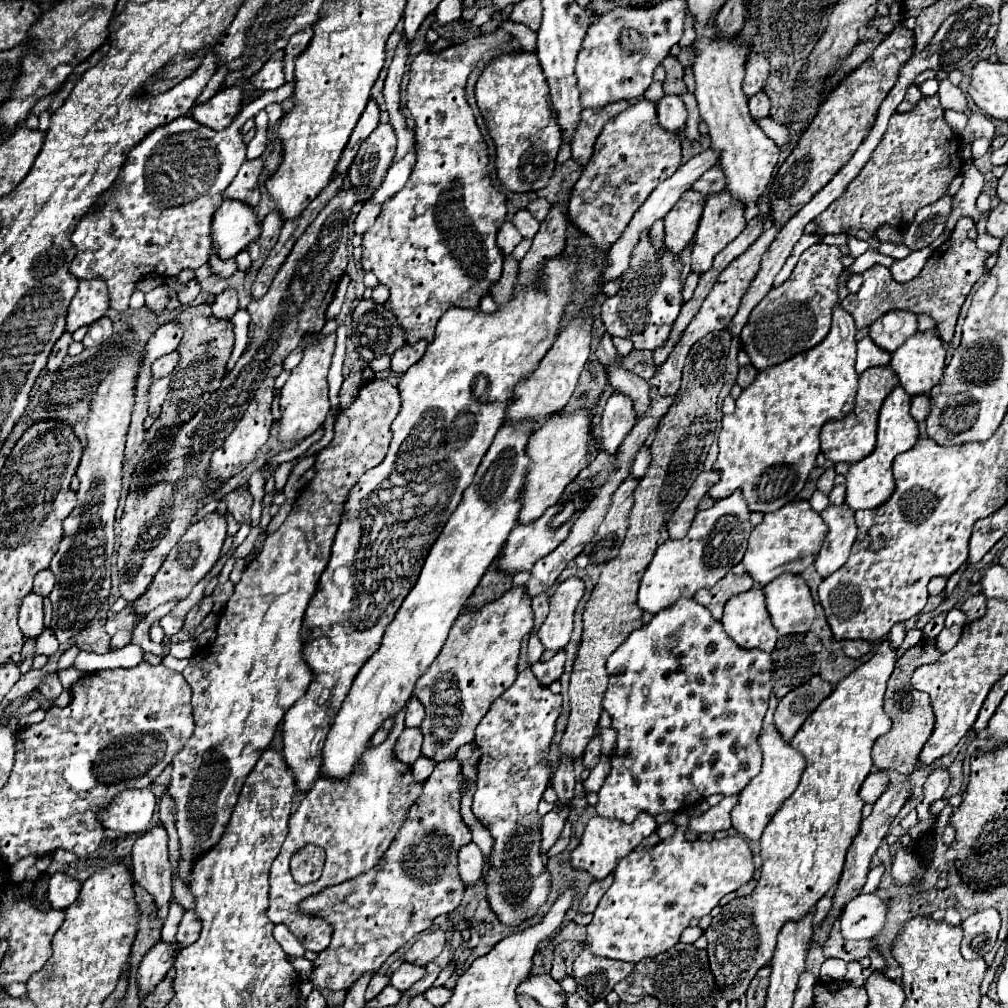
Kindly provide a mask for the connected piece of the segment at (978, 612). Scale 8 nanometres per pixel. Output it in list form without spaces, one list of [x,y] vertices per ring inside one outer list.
[[[984,592],[970,596],[960,608],[968,614],[968,620],[978,620],[978,618],[982,618],[984,612],[986,612],[986,596],[984,596]]]

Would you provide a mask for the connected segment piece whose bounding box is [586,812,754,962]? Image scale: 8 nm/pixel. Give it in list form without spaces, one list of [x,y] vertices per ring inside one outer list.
[[[678,812],[674,824],[678,826],[674,836],[660,840],[650,850],[644,852],[634,850],[618,862],[614,870],[614,882],[598,902],[598,908],[594,910],[594,918],[588,924],[586,942],[592,946],[592,952],[596,956],[640,962],[646,956],[656,956],[660,952],[666,952],[678,942],[682,930],[688,928],[692,918],[702,918],[704,914],[710,914],[710,910],[720,902],[722,896],[726,896],[732,890],[738,890],[742,884],[746,884],[752,878],[754,874],[752,852],[742,836],[726,836],[722,840],[712,840],[712,842],[700,842],[700,840],[688,842],[684,838],[688,816],[684,812]]]

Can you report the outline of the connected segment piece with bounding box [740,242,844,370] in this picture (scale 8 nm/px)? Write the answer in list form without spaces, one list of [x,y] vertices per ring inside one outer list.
[[[824,242],[810,246],[800,256],[790,278],[784,284],[774,286],[762,302],[754,306],[750,320],[740,332],[742,350],[750,356],[754,368],[764,370],[776,366],[824,340],[830,330],[832,306],[838,300],[838,278],[844,272],[840,258],[838,246],[828,246]]]

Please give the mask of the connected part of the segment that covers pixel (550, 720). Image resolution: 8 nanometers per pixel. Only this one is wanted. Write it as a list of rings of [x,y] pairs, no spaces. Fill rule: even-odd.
[[[530,668],[518,674],[516,682],[502,694],[486,716],[480,720],[476,728],[476,746],[480,750],[480,762],[478,762],[478,788],[472,802],[472,812],[482,824],[490,830],[494,836],[494,848],[490,858],[490,872],[486,874],[484,882],[488,884],[488,900],[492,910],[498,914],[500,922],[504,924],[520,924],[526,918],[532,918],[540,904],[544,904],[546,894],[550,890],[550,874],[544,866],[544,860],[540,858],[538,846],[540,846],[540,816],[536,812],[538,802],[542,800],[542,794],[548,786],[550,778],[550,766],[544,760],[554,736],[554,724],[562,712],[562,696],[550,692],[550,688],[542,688],[538,684],[538,678],[532,674]]]

